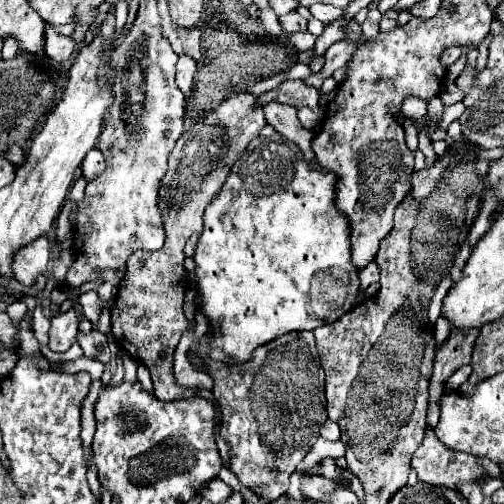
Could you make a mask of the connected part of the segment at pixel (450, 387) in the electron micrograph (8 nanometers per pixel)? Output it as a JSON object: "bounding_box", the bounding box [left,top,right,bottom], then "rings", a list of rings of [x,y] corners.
{"bounding_box":[443,364,473,395],"rings":[[[471,364],[462,366],[456,370],[448,379],[447,383],[445,383],[445,391],[443,391],[443,393],[445,393],[445,395],[449,395],[449,393],[458,389],[460,385],[468,379],[472,371],[473,367]]]}

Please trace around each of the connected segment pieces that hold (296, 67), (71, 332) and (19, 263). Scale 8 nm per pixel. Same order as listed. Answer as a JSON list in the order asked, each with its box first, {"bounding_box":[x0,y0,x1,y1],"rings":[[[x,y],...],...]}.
[{"bounding_box":[285,63,312,81],"rings":[[[297,63],[297,64],[294,64],[288,70],[288,73],[285,77],[285,81],[296,80],[296,79],[304,80],[304,79],[308,78],[311,74],[312,74],[311,70],[307,65]]]},{"bounding_box":[49,307,79,353],"rings":[[[71,307],[65,313],[59,313],[51,319],[51,333],[49,333],[49,349],[57,353],[65,353],[73,343],[77,343],[79,333],[79,313]]]},{"bounding_box":[13,237,49,287],"rings":[[[39,237],[33,245],[27,245],[13,257],[13,277],[25,287],[31,287],[37,281],[39,273],[47,273],[49,263],[49,239]]]}]

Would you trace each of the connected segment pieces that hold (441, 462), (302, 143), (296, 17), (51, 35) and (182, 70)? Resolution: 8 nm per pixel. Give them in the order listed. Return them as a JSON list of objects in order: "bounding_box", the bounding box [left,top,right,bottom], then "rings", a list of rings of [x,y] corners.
[{"bounding_box":[411,429,487,489],"rings":[[[425,429],[425,439],[413,453],[411,467],[417,471],[419,481],[457,489],[461,481],[485,481],[487,469],[477,463],[477,457],[461,453],[443,445],[433,429]]]},{"bounding_box":[263,101,315,165],"rings":[[[269,101],[263,105],[263,113],[265,113],[267,123],[273,125],[279,135],[297,143],[301,147],[301,151],[305,153],[305,161],[309,165],[313,165],[313,157],[315,157],[315,153],[311,151],[313,135],[311,135],[311,131],[301,127],[301,123],[297,119],[297,109],[289,107],[285,103],[279,103],[279,101]]]},{"bounding_box":[279,11,307,33],"rings":[[[291,11],[291,13],[283,15],[283,17],[279,17],[279,21],[281,21],[281,25],[283,25],[283,29],[285,29],[287,33],[307,31],[307,21],[305,21],[297,11]]]},{"bounding_box":[45,25,75,63],"rings":[[[47,25],[45,29],[45,53],[55,61],[55,63],[65,63],[75,49],[75,41],[71,37],[63,37],[55,31],[53,25]]]},{"bounding_box":[177,53,197,97],"rings":[[[181,53],[179,55],[179,61],[177,61],[177,85],[185,93],[185,97],[189,97],[191,95],[191,89],[193,89],[195,65],[197,65],[195,59],[189,57],[187,53]]]}]

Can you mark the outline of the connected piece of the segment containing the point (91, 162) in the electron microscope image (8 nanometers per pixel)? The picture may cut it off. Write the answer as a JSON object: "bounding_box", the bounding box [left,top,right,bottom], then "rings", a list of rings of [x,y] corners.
{"bounding_box":[81,149,105,181],"rings":[[[91,149],[91,151],[87,153],[87,157],[83,159],[81,171],[83,171],[85,181],[95,181],[95,179],[105,171],[105,159],[103,159],[103,153],[101,153],[99,149]]]}

